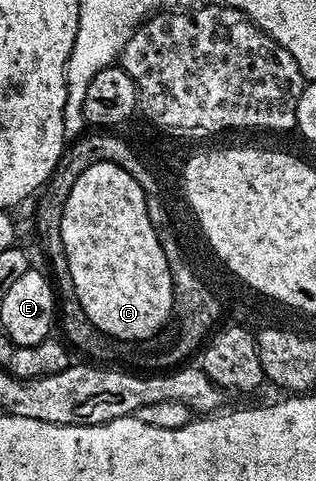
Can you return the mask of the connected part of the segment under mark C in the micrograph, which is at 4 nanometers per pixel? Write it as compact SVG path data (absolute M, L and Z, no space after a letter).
M101 162L80 172L62 209L60 236L64 236L68 272L76 288L80 308L84 308L88 320L101 334L119 343L142 344L169 322L174 312L174 277L170 275L170 265L149 218L145 193L124 168L111 162Z

